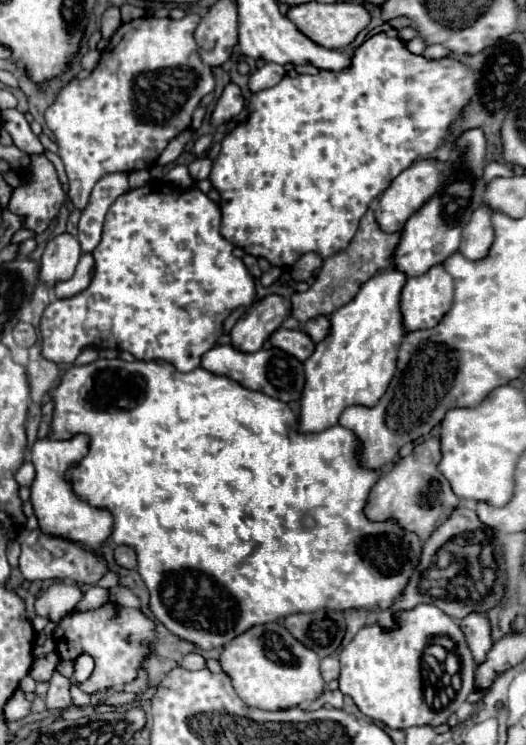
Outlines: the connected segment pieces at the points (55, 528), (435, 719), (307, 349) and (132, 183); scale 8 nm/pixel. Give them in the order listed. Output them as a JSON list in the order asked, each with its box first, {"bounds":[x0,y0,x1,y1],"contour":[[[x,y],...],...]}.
[{"bounds":[31,433,113,549],"contour":[[[79,433],[71,439],[37,439],[31,449],[31,461],[35,465],[37,477],[31,485],[31,503],[39,519],[39,527],[47,535],[67,537],[79,541],[85,549],[95,549],[103,545],[113,531],[113,517],[107,509],[93,507],[87,501],[79,499],[73,491],[71,481],[67,481],[67,469],[79,465],[79,461],[89,453],[89,435]]]},{"bounds":[339,605,475,729],"contour":[[[417,605],[411,611],[397,611],[399,629],[383,631],[377,625],[363,627],[349,645],[343,647],[339,689],[349,695],[359,711],[375,721],[385,723],[391,729],[409,729],[409,727],[439,727],[447,723],[447,719],[459,709],[459,705],[467,699],[473,689],[473,673],[475,661],[459,629],[457,621],[445,615],[435,605]]]},{"bounds":[269,327,315,361],"contour":[[[279,327],[275,331],[275,335],[269,337],[269,341],[273,347],[283,349],[285,353],[297,357],[299,361],[305,361],[315,349],[309,335],[305,335],[303,331],[291,331],[291,329],[283,329],[283,327]]]},{"bounds":[129,169,151,189],"contour":[[[141,169],[141,171],[131,171],[131,175],[129,175],[129,187],[131,187],[131,189],[143,187],[149,179],[151,179],[151,175],[149,175],[149,171],[147,171],[147,169]]]}]

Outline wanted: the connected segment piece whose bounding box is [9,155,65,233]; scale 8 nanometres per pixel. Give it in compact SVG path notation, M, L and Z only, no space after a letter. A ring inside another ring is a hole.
M33 155L29 171L31 183L13 191L9 209L17 215L25 215L27 229L43 233L59 213L65 201L65 191L61 189L53 163L45 155Z

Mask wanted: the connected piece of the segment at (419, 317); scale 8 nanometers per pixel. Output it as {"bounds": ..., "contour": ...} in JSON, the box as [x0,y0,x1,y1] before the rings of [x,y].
{"bounds":[401,265,453,329],"contour":[[[435,265],[419,277],[409,277],[401,293],[405,329],[431,329],[451,309],[451,303],[453,277],[449,277],[443,265]]]}

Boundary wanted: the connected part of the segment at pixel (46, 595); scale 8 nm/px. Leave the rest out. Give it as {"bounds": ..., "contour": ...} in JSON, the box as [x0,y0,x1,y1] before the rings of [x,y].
{"bounds":[35,581,83,623],"contour":[[[59,581],[49,585],[47,591],[41,593],[41,597],[35,601],[35,611],[37,615],[57,623],[65,615],[69,615],[81,599],[83,599],[83,591],[79,587]]]}

